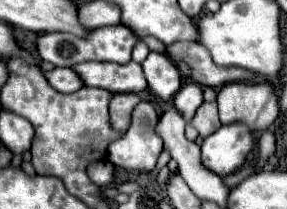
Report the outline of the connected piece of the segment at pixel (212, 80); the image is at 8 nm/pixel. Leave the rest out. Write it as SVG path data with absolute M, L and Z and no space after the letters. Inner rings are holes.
M198 41L186 43L172 43L166 47L166 55L172 61L186 61L188 67L192 69L192 79L200 85L208 87L222 87L228 83L238 83L238 81L252 81L254 73L242 67L230 67L230 69L218 69L210 57L210 51L200 45Z

